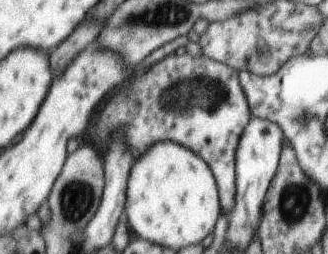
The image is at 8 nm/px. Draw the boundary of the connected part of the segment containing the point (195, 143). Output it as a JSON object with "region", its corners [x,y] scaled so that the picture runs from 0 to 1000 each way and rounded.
{"region":[[[512,213],[476,256],[405,303],[369,354],[351,362],[320,406],[311,445],[302,445],[284,484],[274,531],[293,555],[293,524],[317,524],[326,571],[338,559],[338,531],[360,512],[387,524],[393,567],[405,587],[412,626],[424,622],[463,567],[488,551],[530,551],[591,591],[616,626],[649,661],[662,693],[665,736],[674,756],[680,823],[701,839],[723,791],[723,587],[741,516],[771,457],[747,346],[735,331],[729,280],[655,232],[619,217],[591,228],[591,217]]]}

